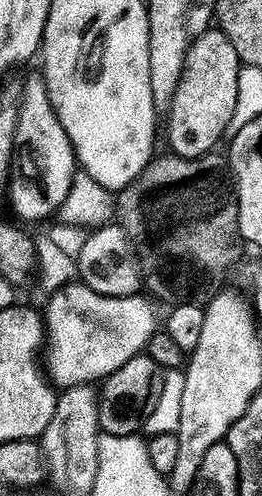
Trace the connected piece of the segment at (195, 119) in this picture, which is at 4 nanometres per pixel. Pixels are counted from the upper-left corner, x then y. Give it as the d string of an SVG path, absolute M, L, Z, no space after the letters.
M218 28L205 30L190 45L180 72L180 84L176 84L176 92L164 111L169 153L182 158L203 158L223 140L236 109L237 80L241 70L236 49Z

